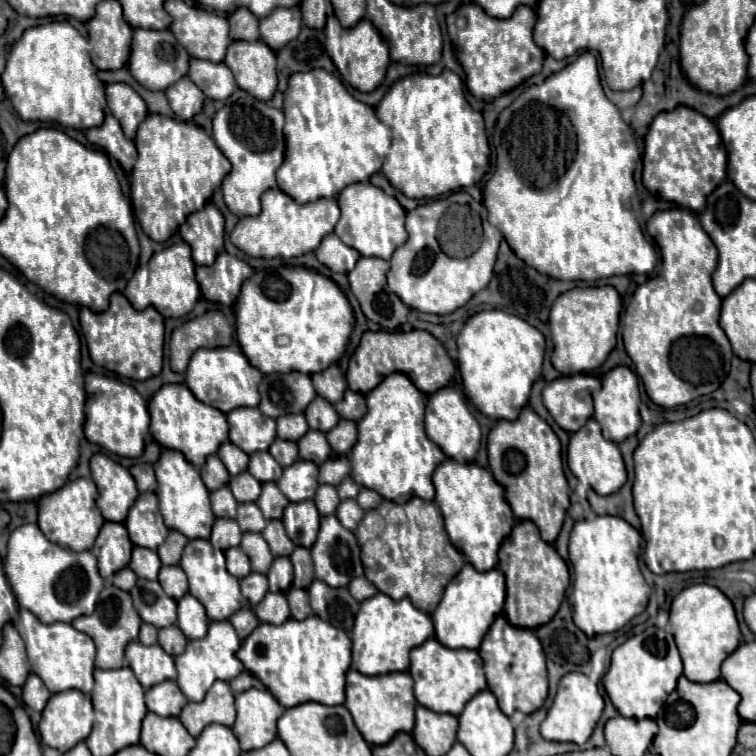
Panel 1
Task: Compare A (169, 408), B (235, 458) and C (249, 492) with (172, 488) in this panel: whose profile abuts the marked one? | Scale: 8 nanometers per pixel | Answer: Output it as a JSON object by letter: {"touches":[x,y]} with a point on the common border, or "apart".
{"A":{"touches":[183,455]},"B":"apart","C":"apart"}

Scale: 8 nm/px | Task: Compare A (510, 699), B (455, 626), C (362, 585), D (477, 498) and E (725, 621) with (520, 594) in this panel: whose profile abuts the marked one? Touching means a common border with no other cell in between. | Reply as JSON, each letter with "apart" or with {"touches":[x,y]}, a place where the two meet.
{"A":{"touches":[515,626]},"B":{"touches":[505,588]},"C":"apart","D":{"touches":[507,536]},"E":"apart"}

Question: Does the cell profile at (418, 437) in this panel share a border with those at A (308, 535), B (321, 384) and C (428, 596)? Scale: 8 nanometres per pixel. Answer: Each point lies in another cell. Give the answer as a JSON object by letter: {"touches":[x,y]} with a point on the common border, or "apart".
{"A":"apart","B":"apart","C":{"touches":[408,499]}}

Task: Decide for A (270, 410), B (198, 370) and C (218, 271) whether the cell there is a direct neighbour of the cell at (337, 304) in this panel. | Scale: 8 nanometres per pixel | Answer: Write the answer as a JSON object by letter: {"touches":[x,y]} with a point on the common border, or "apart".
{"A":{"touches":[289,372]},"B":{"touches":[248,359]},"C":{"touches":[241,287]}}

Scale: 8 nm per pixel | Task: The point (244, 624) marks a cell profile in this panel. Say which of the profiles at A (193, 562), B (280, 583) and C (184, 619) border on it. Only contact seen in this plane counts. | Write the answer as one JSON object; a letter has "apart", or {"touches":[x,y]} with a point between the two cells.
{"A":{"touches":[237,610]},"B":"apart","C":"apart"}

